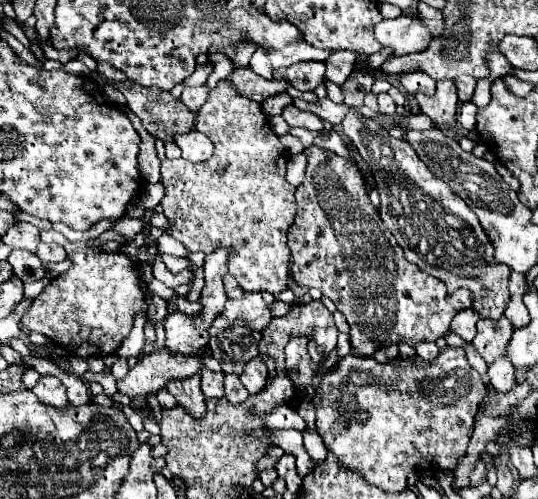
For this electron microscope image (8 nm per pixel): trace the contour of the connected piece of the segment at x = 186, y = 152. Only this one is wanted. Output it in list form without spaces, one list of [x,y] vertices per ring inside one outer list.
[[[191,129],[191,133],[177,133],[175,143],[181,149],[181,157],[187,161],[207,161],[213,155],[211,139],[195,129]]]

